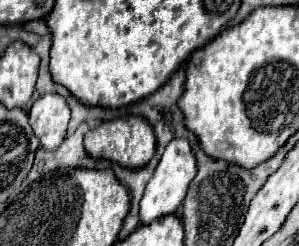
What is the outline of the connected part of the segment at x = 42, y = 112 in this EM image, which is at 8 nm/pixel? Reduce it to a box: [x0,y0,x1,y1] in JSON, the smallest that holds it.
[28,93,70,149]

